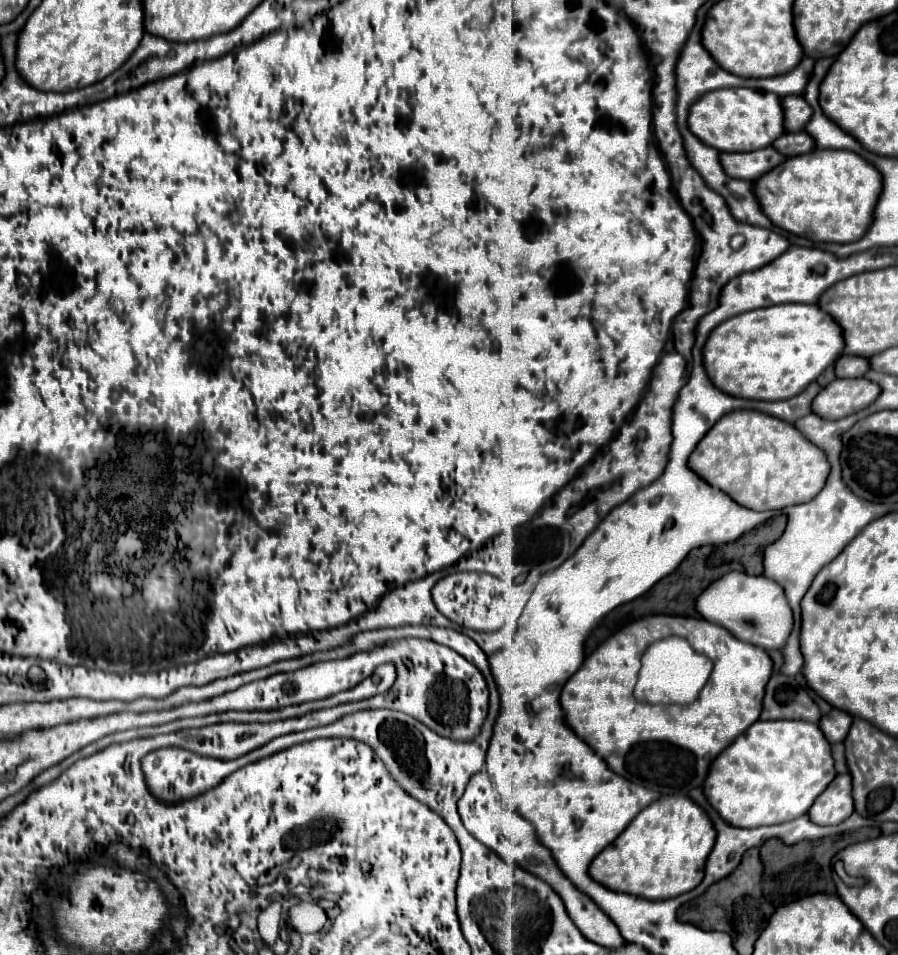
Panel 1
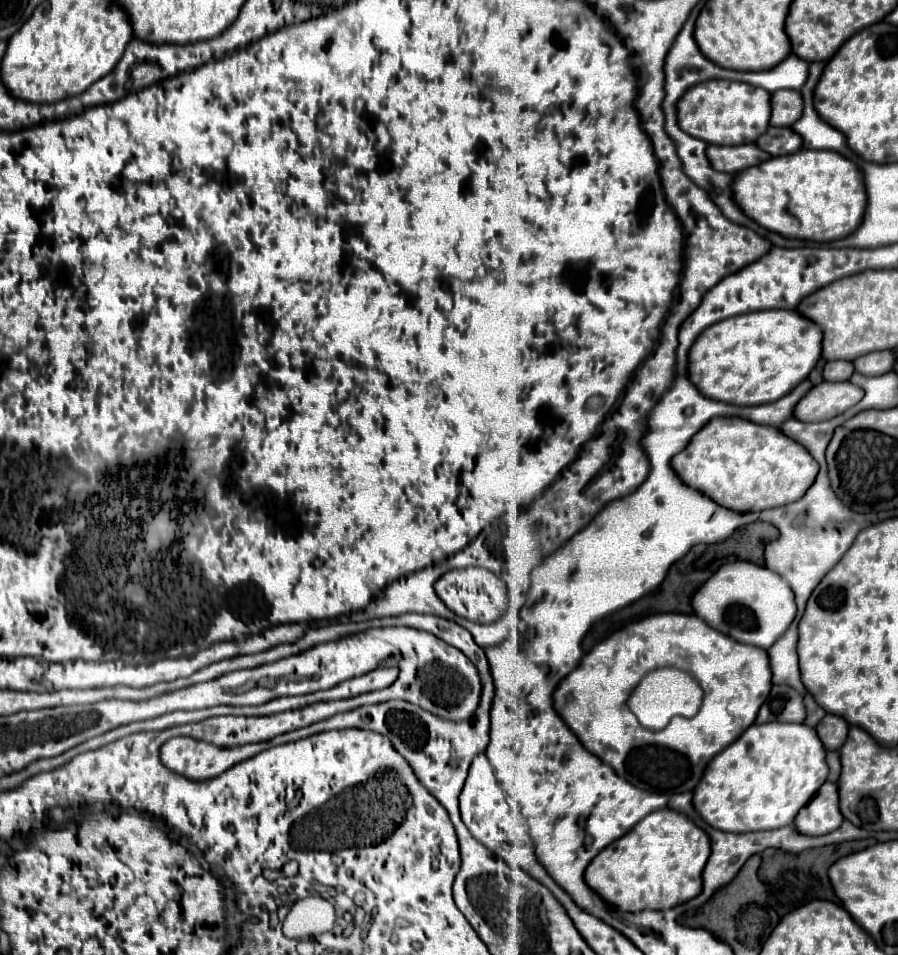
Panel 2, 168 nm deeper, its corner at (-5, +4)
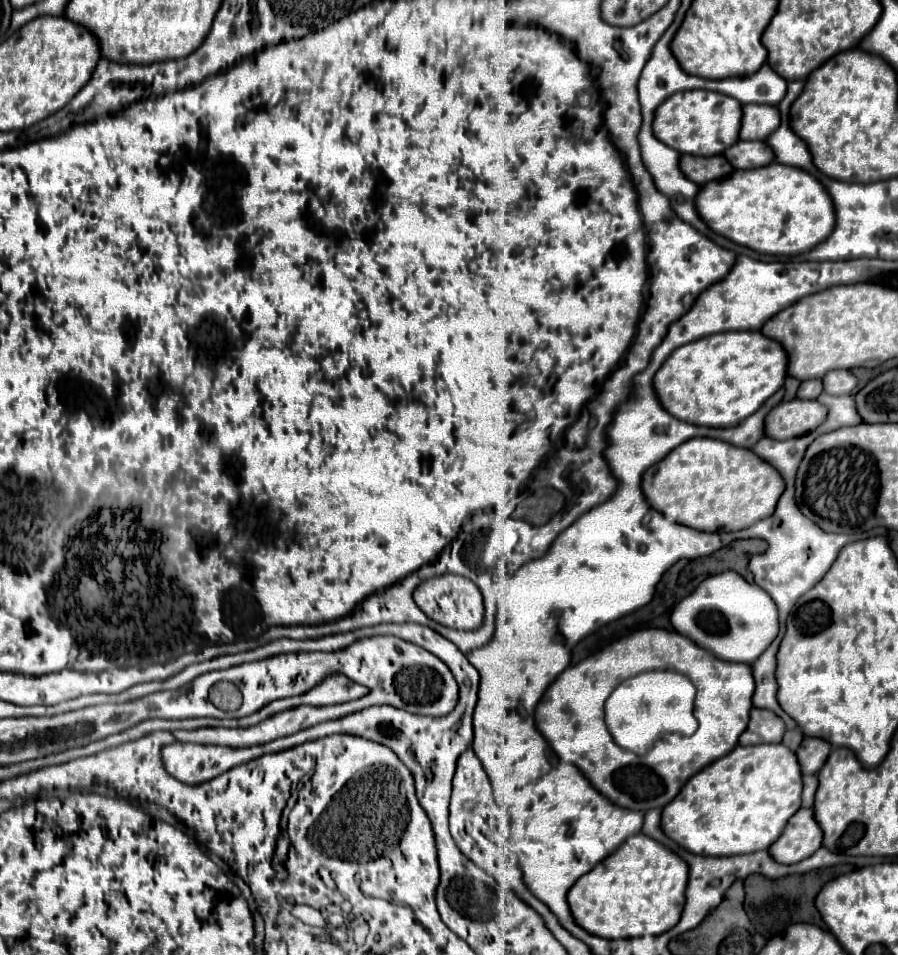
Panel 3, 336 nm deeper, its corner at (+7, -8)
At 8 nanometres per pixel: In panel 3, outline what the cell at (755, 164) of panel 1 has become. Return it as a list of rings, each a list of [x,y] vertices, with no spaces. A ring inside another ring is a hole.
[[[680,155],[680,171],[698,185],[704,185],[714,179],[728,177],[734,169],[722,155],[698,157],[698,155]]]

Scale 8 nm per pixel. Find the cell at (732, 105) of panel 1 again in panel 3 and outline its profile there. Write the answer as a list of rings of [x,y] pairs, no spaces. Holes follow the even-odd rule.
[[[680,91],[668,97],[654,113],[652,123],[656,139],[660,139],[664,145],[676,149],[678,153],[690,153],[690,155],[720,155],[726,147],[736,143],[736,131],[740,129],[740,103],[732,97],[726,97],[716,91]]]

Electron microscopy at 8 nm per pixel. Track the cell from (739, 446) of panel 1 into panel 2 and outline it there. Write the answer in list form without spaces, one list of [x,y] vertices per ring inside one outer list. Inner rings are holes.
[[[716,417],[708,425],[704,425],[702,431],[698,431],[690,443],[686,445],[684,451],[680,451],[672,459],[672,467],[678,473],[678,477],[714,499],[716,503],[732,509],[732,511],[764,511],[764,509],[774,509],[780,505],[794,503],[804,497],[804,491],[808,491],[820,471],[816,459],[804,449],[804,445],[796,443],[788,435],[784,435],[778,427],[770,425],[758,425],[742,417]]]

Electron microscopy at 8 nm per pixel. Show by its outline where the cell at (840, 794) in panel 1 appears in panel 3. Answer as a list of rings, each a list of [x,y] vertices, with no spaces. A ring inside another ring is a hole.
[[[800,809],[788,821],[780,839],[772,843],[768,853],[780,865],[794,865],[812,855],[822,845],[822,831],[814,821],[812,809]]]

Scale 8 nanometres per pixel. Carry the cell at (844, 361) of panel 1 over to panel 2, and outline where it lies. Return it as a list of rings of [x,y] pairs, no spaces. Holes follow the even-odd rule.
[[[828,361],[824,367],[826,381],[848,381],[854,373],[852,361]]]

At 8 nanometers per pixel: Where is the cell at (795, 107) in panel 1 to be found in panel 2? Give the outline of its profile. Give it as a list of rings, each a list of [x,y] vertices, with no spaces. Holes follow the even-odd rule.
[[[776,91],[772,93],[772,119],[774,127],[792,127],[802,117],[802,95],[800,91]]]

